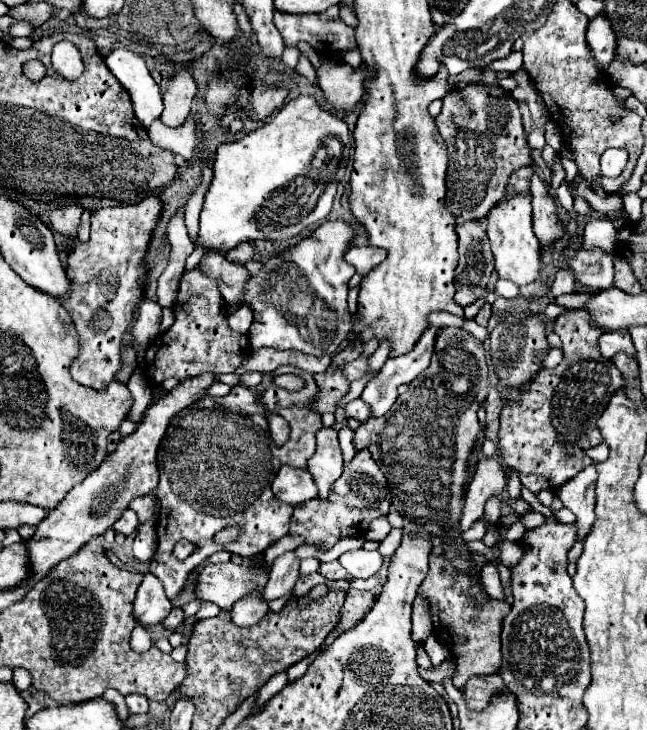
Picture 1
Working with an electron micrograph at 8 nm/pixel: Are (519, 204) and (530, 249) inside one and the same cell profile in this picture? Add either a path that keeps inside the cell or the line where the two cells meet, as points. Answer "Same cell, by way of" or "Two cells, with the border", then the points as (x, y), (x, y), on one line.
Same cell, by way of (519, 245)

